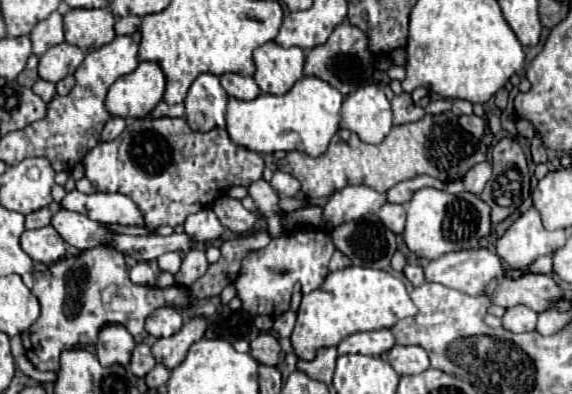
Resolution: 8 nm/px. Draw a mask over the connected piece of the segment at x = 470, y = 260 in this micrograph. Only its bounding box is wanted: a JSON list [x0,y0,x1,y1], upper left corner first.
[424,250,552,296]

